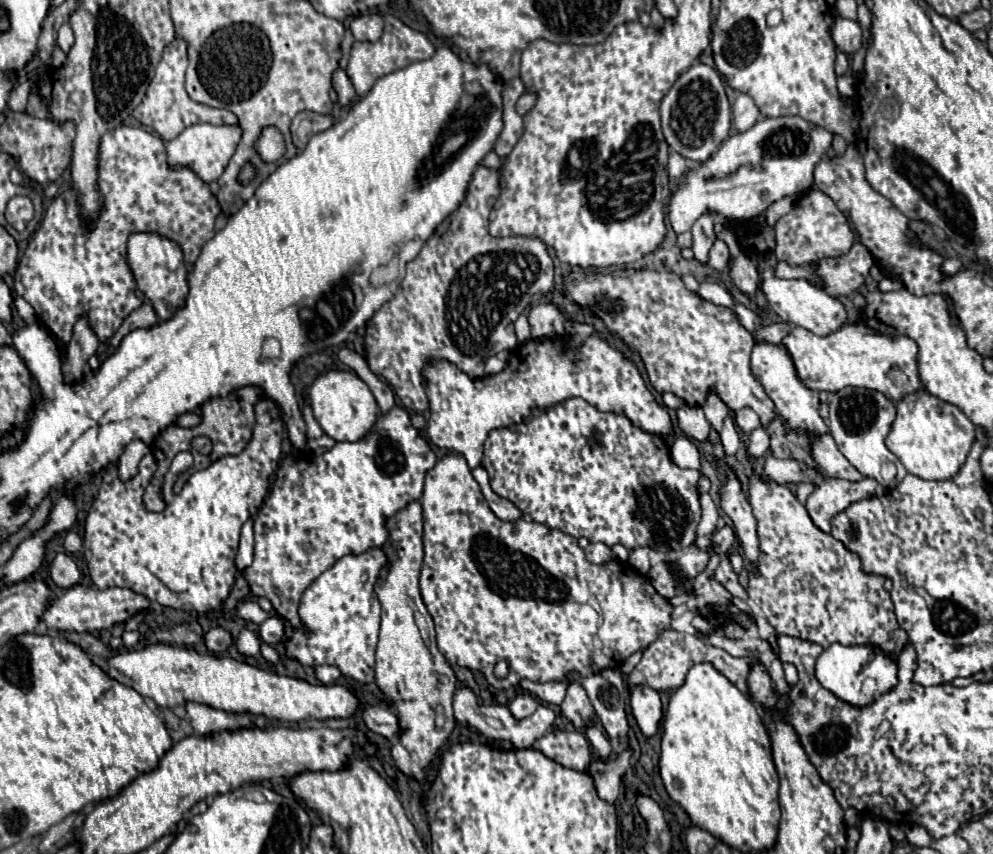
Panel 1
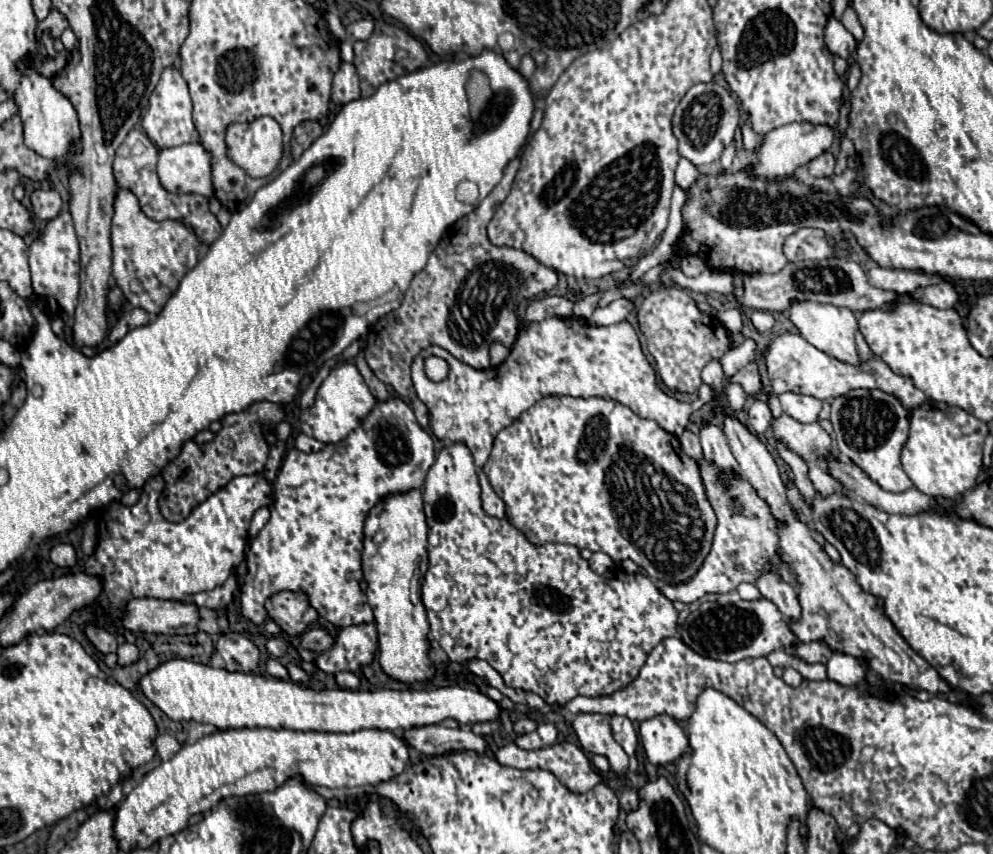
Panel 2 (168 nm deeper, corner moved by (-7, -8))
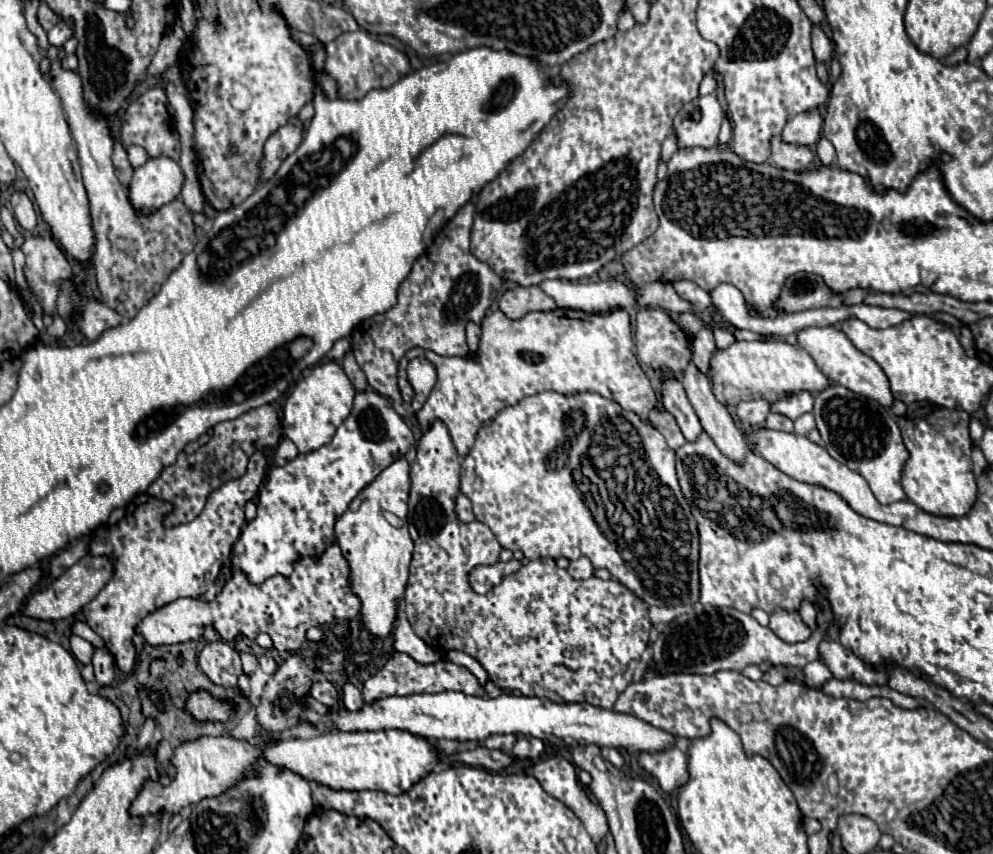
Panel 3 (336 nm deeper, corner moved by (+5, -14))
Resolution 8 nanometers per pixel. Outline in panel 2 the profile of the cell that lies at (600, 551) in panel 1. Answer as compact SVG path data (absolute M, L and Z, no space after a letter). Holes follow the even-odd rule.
M595 552L593 558L589 560L589 564L591 564L591 568L593 568L595 572L599 572L599 574L605 574L607 570L613 568L613 560L611 560L605 552Z

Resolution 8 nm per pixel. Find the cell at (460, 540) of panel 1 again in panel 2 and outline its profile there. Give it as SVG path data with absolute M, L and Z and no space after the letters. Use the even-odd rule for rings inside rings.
M451 444L437 454L437 460L431 466L427 480L423 484L423 504L425 504L425 514L427 514L427 526L429 526L429 546L427 546L429 570L427 570L423 586L421 586L421 600L425 604L427 620L431 624L429 638L435 640L447 652L451 662L465 664L467 660L475 660L475 658L485 660L503 676L507 686L531 690L531 692L539 694L547 704L563 706L575 696L607 696L611 692L617 692L619 688L625 688L631 680L635 680L635 676L639 674L641 666L645 664L649 652L661 640L665 640L677 632L675 606L643 574L639 574L639 572L629 574L629 572L617 570L617 572L611 572L611 576L599 576L597 572L593 572L589 568L589 562L581 558L579 548L575 548L571 544L557 544L557 542L541 544L541 546L531 544L529 538L519 528L515 528L509 520L497 520L497 518L487 516L485 510L481 508L481 486L479 486L475 464L473 464L473 456L465 444Z

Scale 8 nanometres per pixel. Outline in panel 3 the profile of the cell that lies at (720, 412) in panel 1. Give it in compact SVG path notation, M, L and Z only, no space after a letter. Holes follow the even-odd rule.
M701 328L693 338L691 338L691 350L693 350L693 362L703 374L707 374L707 366L711 360L711 350L715 350L715 338L711 328Z

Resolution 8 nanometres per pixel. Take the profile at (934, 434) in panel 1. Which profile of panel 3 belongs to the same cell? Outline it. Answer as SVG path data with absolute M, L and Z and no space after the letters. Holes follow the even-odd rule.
M935 408L923 418L899 416L897 424L911 454L903 468L903 490L907 498L917 508L933 516L967 516L977 498L977 484L971 472L969 414L959 408Z

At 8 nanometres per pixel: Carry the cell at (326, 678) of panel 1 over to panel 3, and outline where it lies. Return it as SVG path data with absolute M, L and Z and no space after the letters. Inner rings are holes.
M345 682L343 684L343 704L349 712L355 712L355 710L361 710L363 708L363 698L361 698L361 692L357 686L353 686L351 682Z

